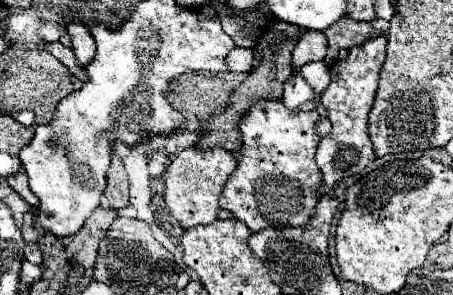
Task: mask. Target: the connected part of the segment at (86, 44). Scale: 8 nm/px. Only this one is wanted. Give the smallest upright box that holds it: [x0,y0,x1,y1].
[69,24,97,68]

